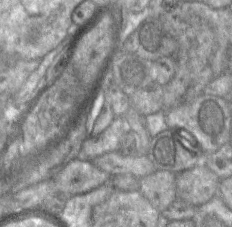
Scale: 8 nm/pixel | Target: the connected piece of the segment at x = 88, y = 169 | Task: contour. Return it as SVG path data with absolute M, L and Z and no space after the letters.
M76 158L71 160L54 177L58 194L71 197L87 193L109 182L111 175L98 167L92 161Z

